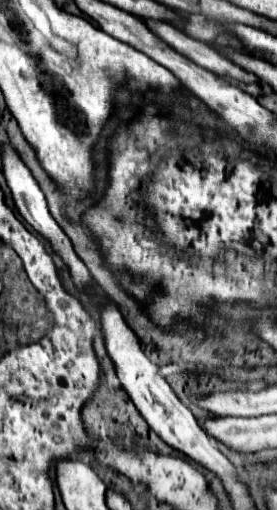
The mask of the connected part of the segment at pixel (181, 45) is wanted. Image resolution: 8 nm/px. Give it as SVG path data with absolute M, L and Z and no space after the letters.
M147 22L147 26L151 26L151 30L163 38L173 50L177 50L179 54L187 56L189 60L197 62L199 66L215 72L215 74L225 74L225 76L231 76L239 82L259 82L253 74L245 72L243 68L239 68L237 64L233 64L231 60L227 60L219 50L215 50L213 46L201 42L201 40L195 40L191 36L187 36L185 32L177 30L175 26L171 24L165 24L165 22Z

